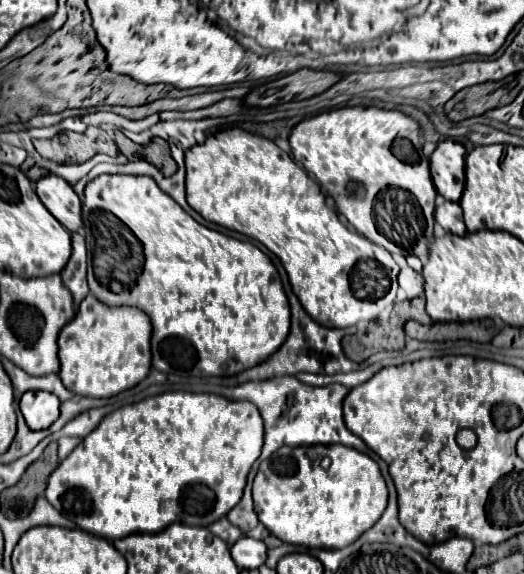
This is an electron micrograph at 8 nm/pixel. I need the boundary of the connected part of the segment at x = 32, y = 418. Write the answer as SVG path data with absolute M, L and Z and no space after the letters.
M24 392L20 398L22 416L32 430L48 428L60 414L60 400L50 392Z

